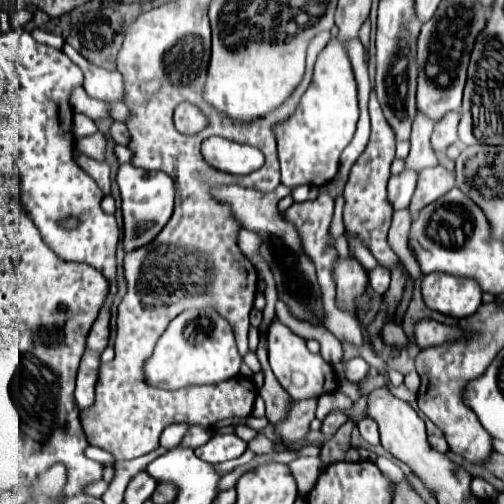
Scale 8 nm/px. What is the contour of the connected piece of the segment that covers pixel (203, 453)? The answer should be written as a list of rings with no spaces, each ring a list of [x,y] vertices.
[[[215,434],[207,444],[199,446],[195,454],[205,462],[217,464],[217,462],[239,458],[245,450],[247,450],[247,442],[243,442],[235,434]]]

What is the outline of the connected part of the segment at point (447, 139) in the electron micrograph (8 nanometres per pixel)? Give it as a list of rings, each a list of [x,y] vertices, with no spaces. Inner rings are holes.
[[[457,112],[447,114],[441,122],[435,124],[435,130],[433,130],[433,136],[431,136],[431,146],[433,146],[435,152],[447,150],[457,140],[457,124],[459,124]]]

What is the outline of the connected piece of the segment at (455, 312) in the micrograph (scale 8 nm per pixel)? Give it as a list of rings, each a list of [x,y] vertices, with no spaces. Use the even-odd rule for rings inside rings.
[[[433,272],[423,276],[421,294],[431,310],[453,318],[467,318],[481,306],[483,290],[473,278]]]

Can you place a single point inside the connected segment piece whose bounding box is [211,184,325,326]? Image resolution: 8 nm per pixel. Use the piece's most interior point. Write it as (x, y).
(297, 286)

